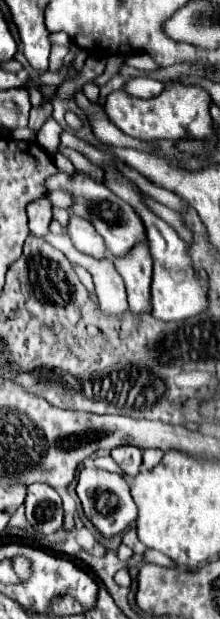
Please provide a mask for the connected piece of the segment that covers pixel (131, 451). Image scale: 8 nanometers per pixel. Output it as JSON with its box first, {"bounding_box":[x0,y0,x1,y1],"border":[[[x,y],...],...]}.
{"bounding_box":[112,445,142,477],"border":[[[126,445],[126,447],[116,447],[112,449],[112,459],[118,463],[118,467],[128,475],[134,477],[140,473],[142,465],[142,451],[138,447]]]}

